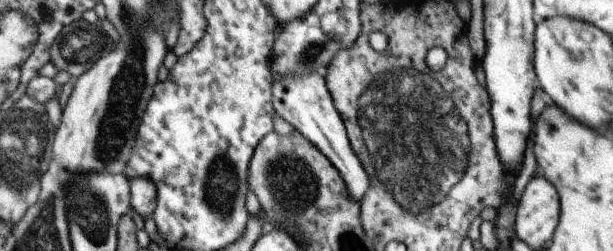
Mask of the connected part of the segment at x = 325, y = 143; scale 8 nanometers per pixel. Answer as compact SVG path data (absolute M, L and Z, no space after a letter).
M309 73L307 77L303 75L285 75L277 81L272 82L272 104L274 107L274 115L280 117L290 123L306 137L331 163L337 171L341 173L349 197L353 201L361 201L370 187L369 177L359 161L359 157L353 153L349 138L347 137L347 129L343 123L343 119L333 103L331 94L327 89L325 78L318 73Z

